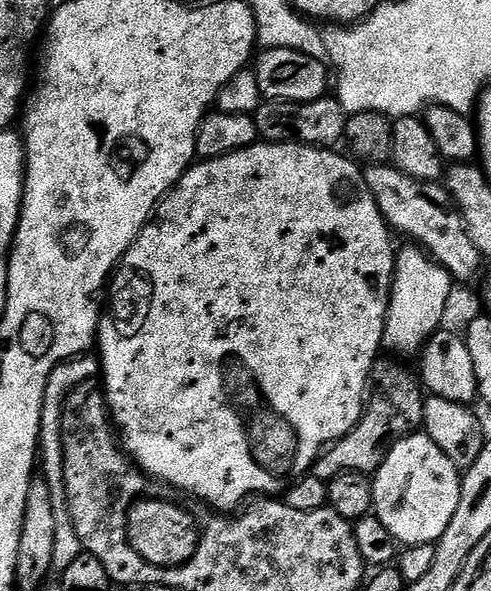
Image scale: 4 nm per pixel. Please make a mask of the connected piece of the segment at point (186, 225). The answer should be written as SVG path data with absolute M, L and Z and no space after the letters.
M258 141L246 149L226 153L226 157L214 157L213 159L193 162L179 183L160 200L158 218L155 221L148 222L142 229L142 233L134 241L134 245L124 254L123 259L120 260L114 274L111 276L110 286L106 291L106 313L101 314L100 334L98 336L98 358L102 368L102 380L104 379L102 390L108 400L108 409L112 413L113 424L115 424L119 434L122 436L122 446L128 452L128 458L153 480L167 483L168 486L175 487L177 492L180 493L189 491L192 494L189 496L193 500L207 503L209 507L220 513L235 512L249 497L276 497L287 492L293 483L297 483L301 477L311 472L312 464L315 463L324 448L330 447L342 437L346 437L346 433L350 433L350 429L354 429L361 417L364 416L366 396L370 391L372 367L376 364L377 358L381 354L384 342L384 322L388 316L388 296L392 289L392 274L396 271L397 248L392 247L393 232L389 228L388 220L378 209L378 205L366 185L361 164L353 161L347 154L344 154L344 156L335 155L336 153L332 149L307 147L301 143L266 143Z

